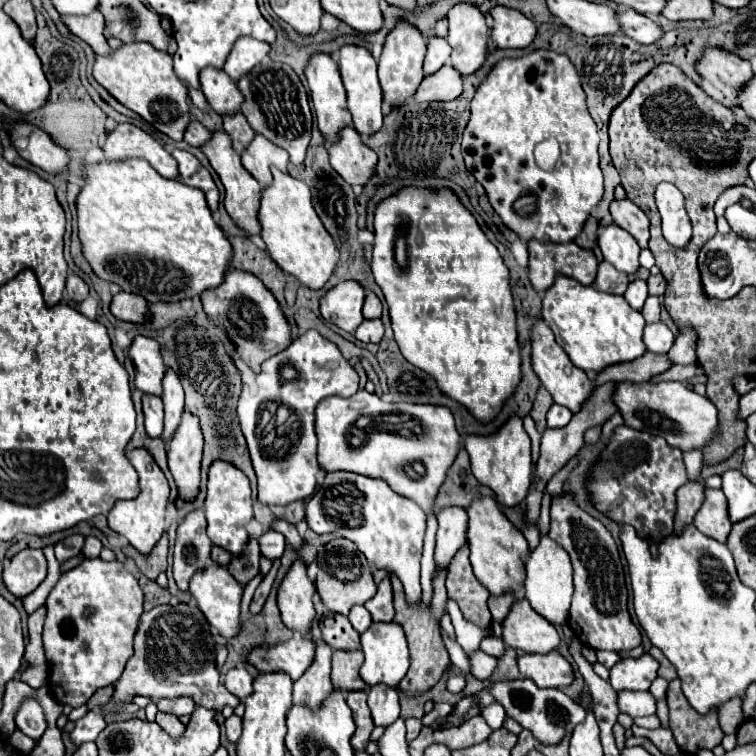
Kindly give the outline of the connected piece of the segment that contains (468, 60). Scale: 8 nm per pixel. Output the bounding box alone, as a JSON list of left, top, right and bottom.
[446,3,488,77]

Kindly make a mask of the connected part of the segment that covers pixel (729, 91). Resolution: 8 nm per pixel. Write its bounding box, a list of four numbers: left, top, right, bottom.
[696,47,754,105]

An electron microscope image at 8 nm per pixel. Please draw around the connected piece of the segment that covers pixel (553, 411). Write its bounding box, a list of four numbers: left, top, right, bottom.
[548,405,572,429]

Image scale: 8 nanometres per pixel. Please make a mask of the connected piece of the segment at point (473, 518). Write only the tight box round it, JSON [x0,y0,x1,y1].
[464,497,528,595]

